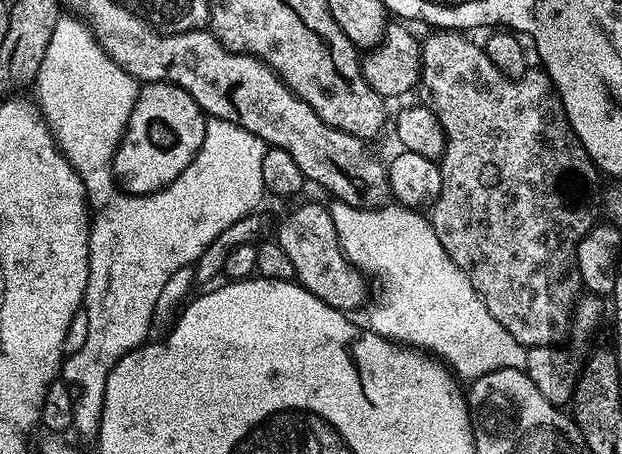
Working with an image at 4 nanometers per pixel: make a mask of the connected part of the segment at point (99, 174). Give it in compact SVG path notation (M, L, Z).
M78 18L60 19L53 29L53 36L45 50L45 58L41 61L40 72L35 78L33 91L36 92L37 103L55 146L73 166L73 170L81 178L87 191L89 219L91 221L91 237L89 238L89 282L83 295L82 311L89 314L89 335L81 350L70 353L61 365L62 379L73 389L75 405L73 406L74 422L72 427L83 434L96 435L99 431L100 416L105 402L105 382L125 354L139 347L148 339L151 332L151 315L167 288L167 283L182 268L190 269L199 261L203 251L221 234L221 230L229 230L237 218L245 218L256 211L265 197L262 182L262 162L268 151L257 134L245 130L228 120L208 119L205 138L201 142L201 150L189 162L189 166L172 184L148 196L133 196L124 192L115 183L113 161L119 142L131 117L133 107L133 81L131 75L117 62L105 54L105 50L97 43L95 36L87 25Z

